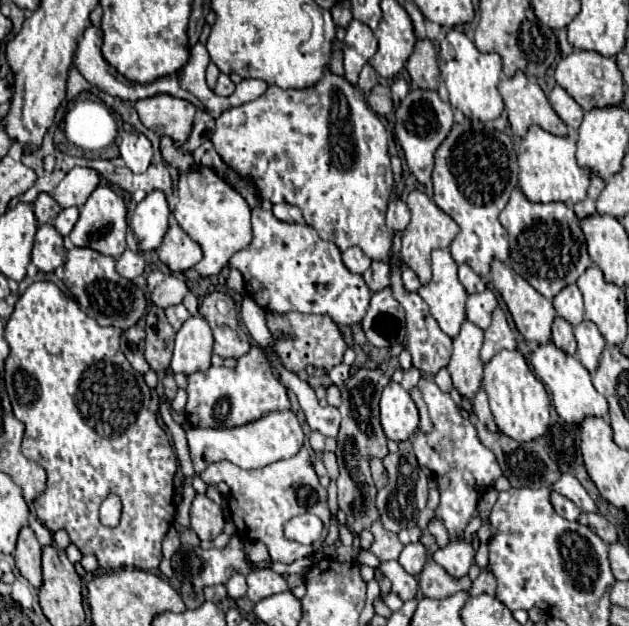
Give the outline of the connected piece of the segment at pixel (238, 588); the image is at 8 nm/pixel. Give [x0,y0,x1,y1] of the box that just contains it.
[226,573,246,601]

